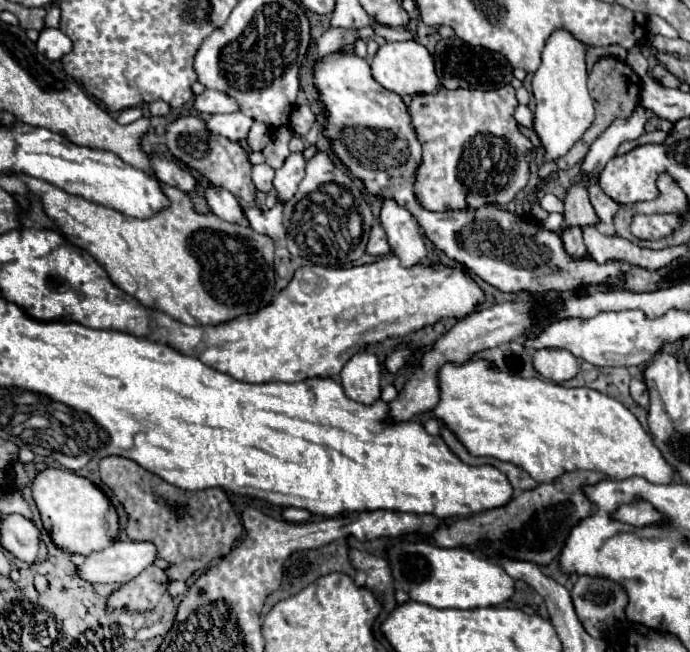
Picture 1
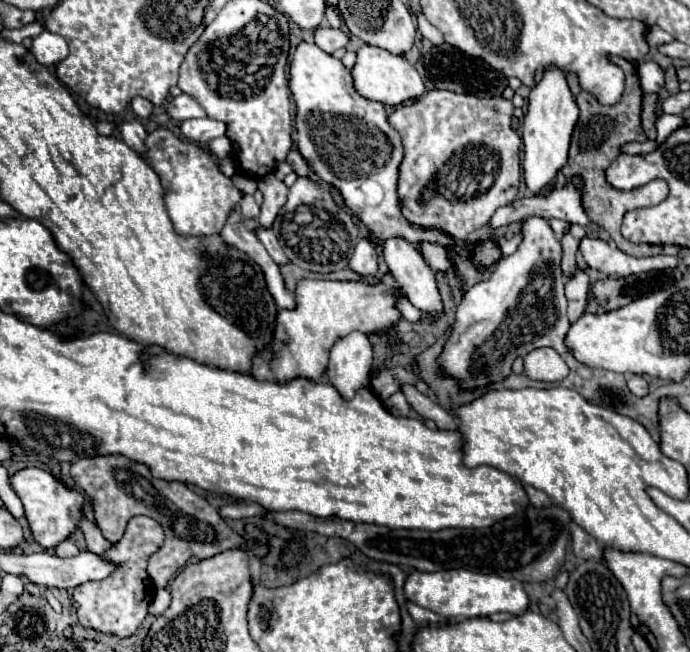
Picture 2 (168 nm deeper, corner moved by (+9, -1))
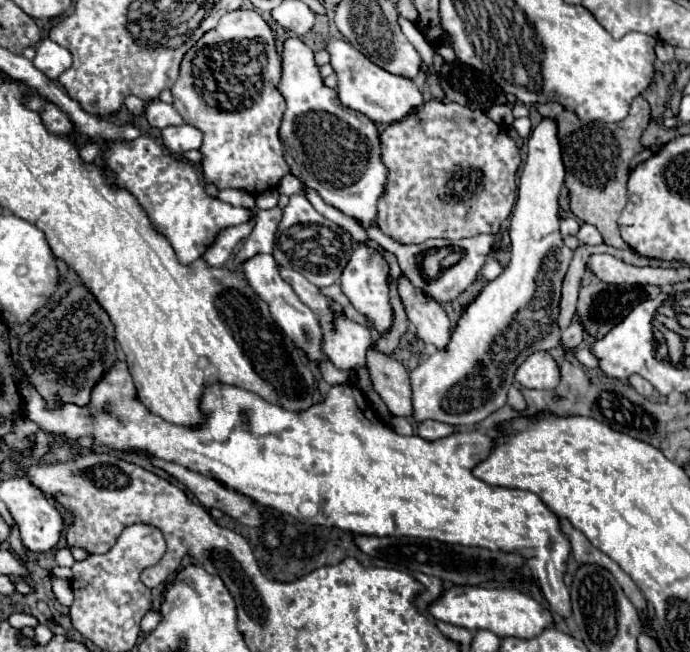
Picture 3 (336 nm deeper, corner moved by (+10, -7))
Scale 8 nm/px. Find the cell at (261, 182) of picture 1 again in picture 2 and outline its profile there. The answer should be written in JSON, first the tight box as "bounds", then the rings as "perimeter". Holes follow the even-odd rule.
{"bounds":[240,195,260,219],"perimeter":[[[244,195],[242,203],[240,203],[240,213],[244,215],[244,219],[256,219],[260,213],[260,207],[256,205],[252,195]]]}

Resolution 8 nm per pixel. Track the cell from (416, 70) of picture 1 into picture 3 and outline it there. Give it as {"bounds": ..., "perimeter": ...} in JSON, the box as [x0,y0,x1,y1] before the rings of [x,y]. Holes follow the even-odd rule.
{"bounds":[327,39,423,123],"perimeter":[[[331,39],[327,41],[327,51],[331,55],[331,65],[337,73],[337,91],[339,99],[345,107],[361,111],[375,123],[393,123],[409,115],[413,109],[417,109],[423,103],[423,95],[409,77],[393,75],[375,63],[371,63],[365,55],[361,55],[351,43]]]}

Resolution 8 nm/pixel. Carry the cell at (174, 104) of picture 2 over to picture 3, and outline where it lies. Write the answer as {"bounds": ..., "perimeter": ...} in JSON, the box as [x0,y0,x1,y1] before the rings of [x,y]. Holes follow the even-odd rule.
{"bounds":[145,99,185,129],"perimeter":[[[159,99],[149,103],[149,107],[145,109],[145,117],[151,123],[151,127],[157,127],[157,129],[169,127],[169,125],[183,125],[185,123],[185,119],[179,115],[179,111],[173,105],[163,103]]]}

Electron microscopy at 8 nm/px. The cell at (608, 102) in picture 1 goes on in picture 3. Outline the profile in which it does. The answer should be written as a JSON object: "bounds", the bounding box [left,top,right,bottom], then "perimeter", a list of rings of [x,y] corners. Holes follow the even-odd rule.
{"bounds":[557,95,651,249],"perimeter":[[[637,95],[631,103],[629,115],[617,123],[585,123],[573,111],[563,111],[557,117],[559,125],[559,141],[563,147],[563,163],[565,163],[565,185],[569,189],[571,213],[591,223],[599,229],[605,239],[605,245],[613,245],[623,249],[623,239],[615,237],[617,219],[627,203],[627,177],[629,177],[629,159],[641,153],[645,147],[641,145],[641,133],[651,119],[649,103],[643,95]]]}

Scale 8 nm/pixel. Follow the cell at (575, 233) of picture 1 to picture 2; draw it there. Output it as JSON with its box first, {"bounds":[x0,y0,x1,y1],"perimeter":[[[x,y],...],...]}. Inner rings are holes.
{"bounds":[566,269,590,323],"perimeter":[[[578,269],[572,279],[566,283],[566,299],[568,299],[568,317],[574,323],[578,317],[582,317],[586,303],[588,303],[588,291],[590,291],[590,281],[588,275]]]}

